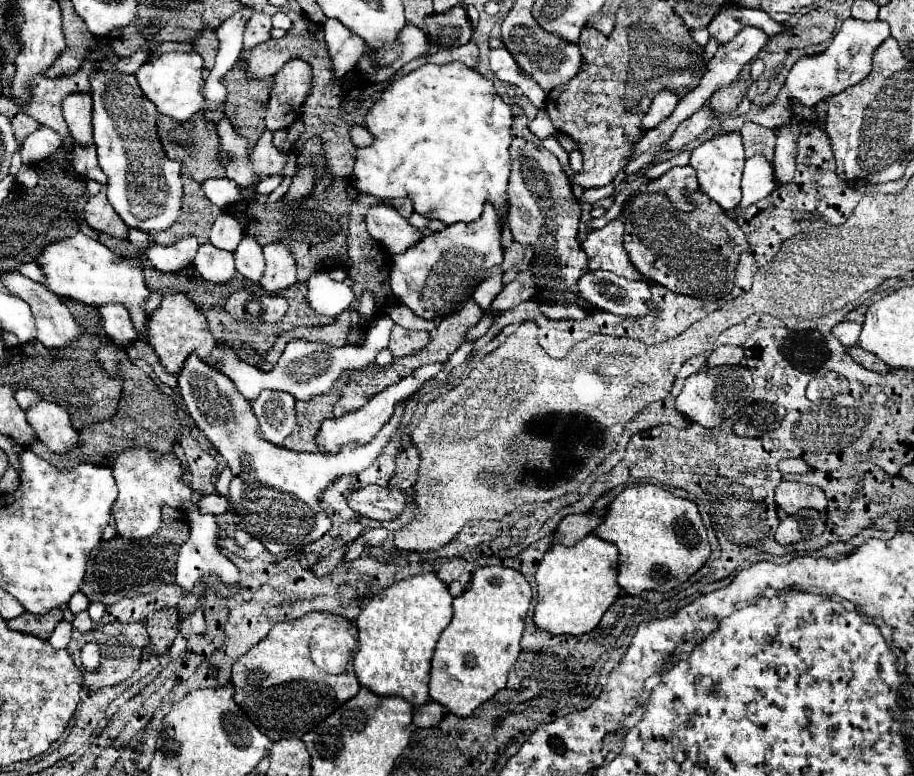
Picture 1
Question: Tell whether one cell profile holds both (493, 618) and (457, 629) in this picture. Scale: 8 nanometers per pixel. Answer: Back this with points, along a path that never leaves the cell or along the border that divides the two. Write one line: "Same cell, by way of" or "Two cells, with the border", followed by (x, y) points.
Same cell, by way of (476, 623)

